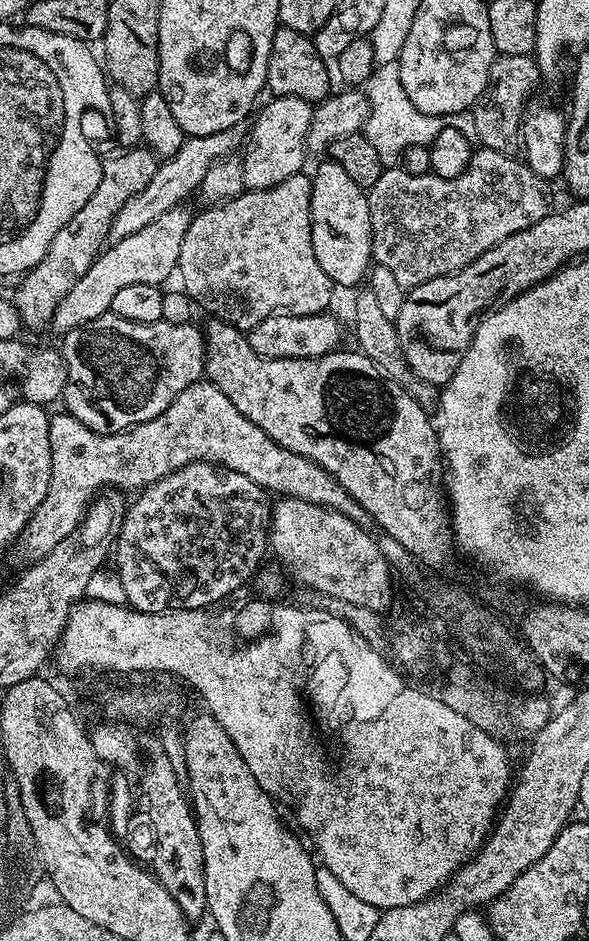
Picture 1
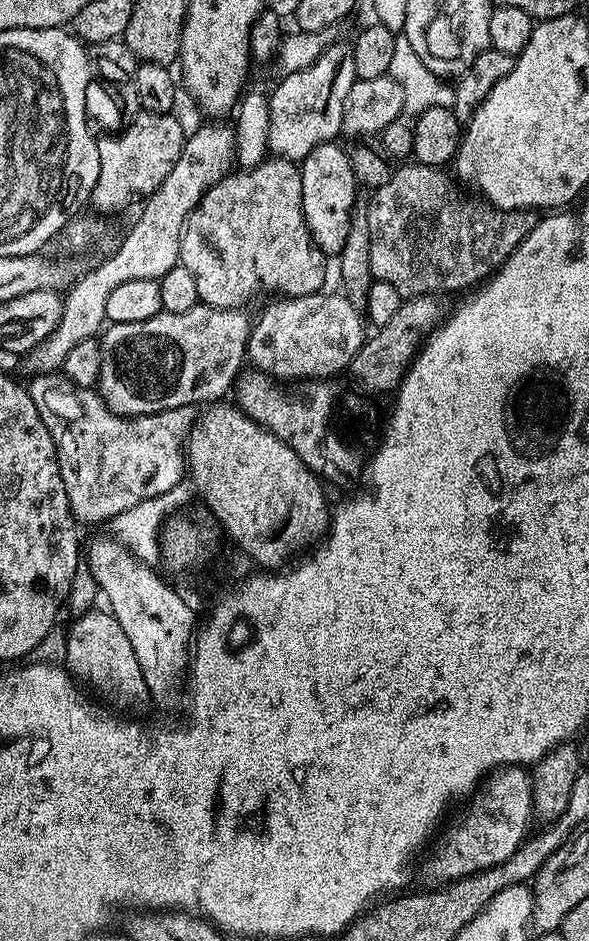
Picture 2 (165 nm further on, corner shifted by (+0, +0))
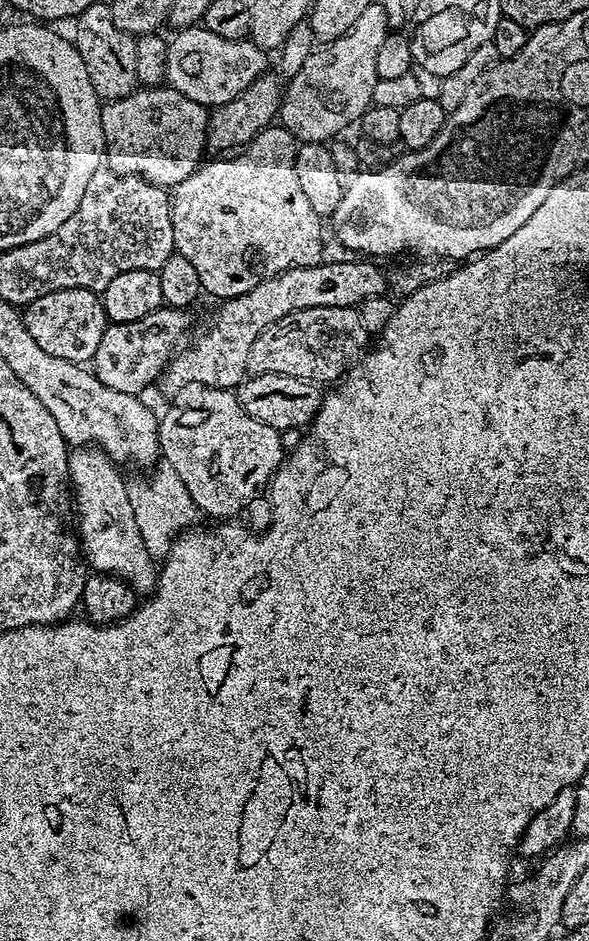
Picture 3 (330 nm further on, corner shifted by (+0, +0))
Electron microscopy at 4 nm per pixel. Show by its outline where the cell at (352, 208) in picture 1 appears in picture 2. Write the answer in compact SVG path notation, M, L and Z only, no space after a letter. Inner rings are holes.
M329 142L319 144L299 165L302 174L302 210L306 218L306 226L312 235L312 243L325 254L339 254L342 246L346 246L346 234L350 229L351 210L358 195L358 185L356 175L350 166L350 158L343 147L339 148L339 143Z

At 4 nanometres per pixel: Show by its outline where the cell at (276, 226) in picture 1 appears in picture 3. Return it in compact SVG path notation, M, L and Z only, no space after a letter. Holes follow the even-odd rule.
M269 126L263 128L258 135L253 138L243 148L227 158L212 158L212 160L203 163L197 168L190 178L186 178L182 183L177 184L171 189L170 199L172 201L172 225L174 226L174 242L176 243L176 252L186 258L194 265L194 271L198 274L198 282L205 293L212 296L220 296L221 301L231 300L233 296L246 294L258 282L262 282L268 276L277 276L280 272L285 272L291 268L309 268L315 264L321 263L324 252L324 232L320 229L322 217L310 206L310 201L306 199L306 193L302 191L302 185L298 182L298 170L296 169L296 149L298 141L283 126Z

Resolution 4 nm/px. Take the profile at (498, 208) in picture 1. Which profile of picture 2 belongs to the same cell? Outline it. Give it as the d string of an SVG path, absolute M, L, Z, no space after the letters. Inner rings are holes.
M410 162L393 171L386 186L371 193L369 206L370 270L373 277L390 282L402 298L449 294L459 288L471 289L488 279L535 226L535 211L504 212L483 199L459 200L448 185L447 171Z

